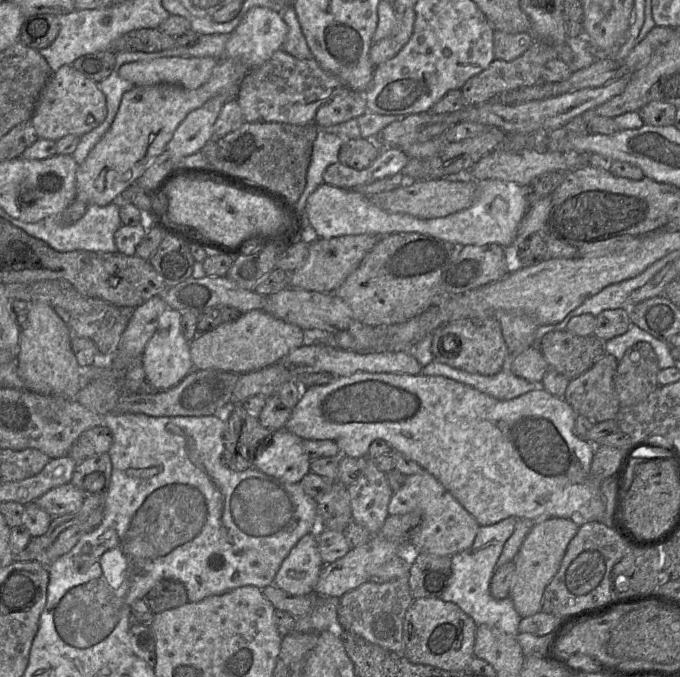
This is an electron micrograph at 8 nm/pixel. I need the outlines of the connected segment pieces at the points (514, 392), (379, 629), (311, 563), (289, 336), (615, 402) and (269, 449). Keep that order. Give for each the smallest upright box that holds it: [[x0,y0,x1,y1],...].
[[420,359,540,401],[338,576,413,654],[273,533,323,596],[190,309,306,375],[564,353,620,424],[253,428,311,483]]

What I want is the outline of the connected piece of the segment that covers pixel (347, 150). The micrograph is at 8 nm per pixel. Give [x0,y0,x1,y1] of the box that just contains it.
[339,139,380,170]

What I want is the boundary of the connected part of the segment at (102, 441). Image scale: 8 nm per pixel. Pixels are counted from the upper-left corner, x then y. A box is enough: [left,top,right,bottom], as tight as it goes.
[67,426,112,463]

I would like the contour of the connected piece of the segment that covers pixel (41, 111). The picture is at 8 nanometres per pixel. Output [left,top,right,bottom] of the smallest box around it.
[30,65,107,141]

